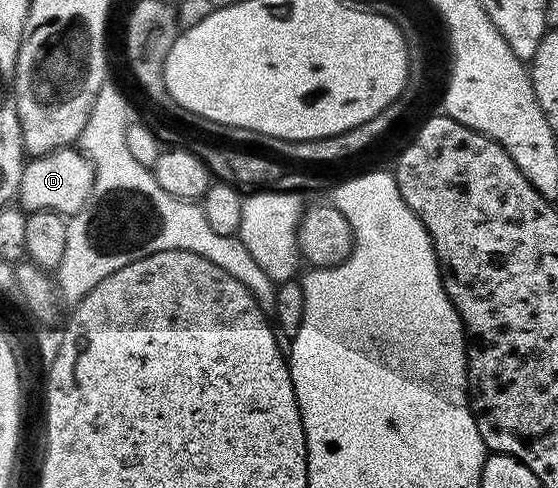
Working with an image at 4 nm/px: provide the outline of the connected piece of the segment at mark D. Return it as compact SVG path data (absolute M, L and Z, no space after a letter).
M80 149L52 150L50 154L39 154L26 161L16 201L26 212L50 210L62 216L72 216L85 207L92 187L93 165Z

